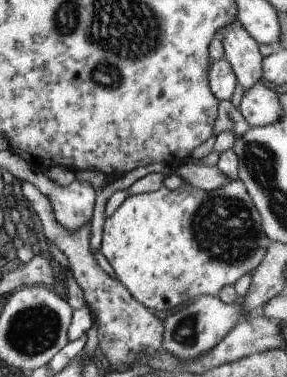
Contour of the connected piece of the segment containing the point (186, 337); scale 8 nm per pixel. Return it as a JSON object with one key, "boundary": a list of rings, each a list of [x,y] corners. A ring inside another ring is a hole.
{"boundary":[[[200,295],[188,304],[176,307],[163,321],[163,349],[180,361],[192,361],[214,349],[240,321],[248,319],[249,315],[242,305],[224,303],[216,295]]]}

